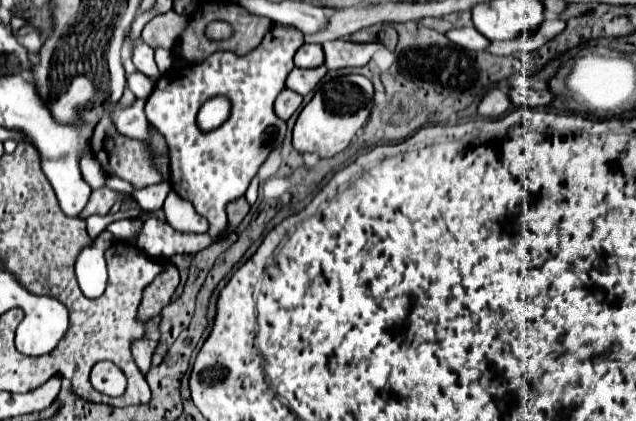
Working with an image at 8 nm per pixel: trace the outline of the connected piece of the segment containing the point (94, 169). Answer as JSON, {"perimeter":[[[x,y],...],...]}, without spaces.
{"perimeter":[[[85,155],[85,157],[81,159],[81,171],[83,171],[85,181],[87,181],[93,189],[105,185],[107,175],[105,175],[105,171],[101,169],[99,161],[97,161],[97,159],[91,159],[91,155]]]}

